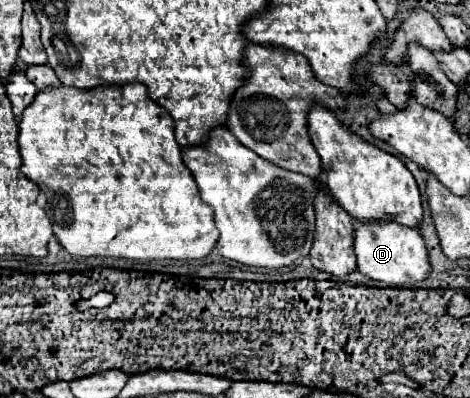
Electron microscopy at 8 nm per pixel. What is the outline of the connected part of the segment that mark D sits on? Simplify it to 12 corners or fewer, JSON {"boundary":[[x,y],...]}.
{"boundary":[[357,223],[357,269],[391,287],[431,273],[419,231]]}

